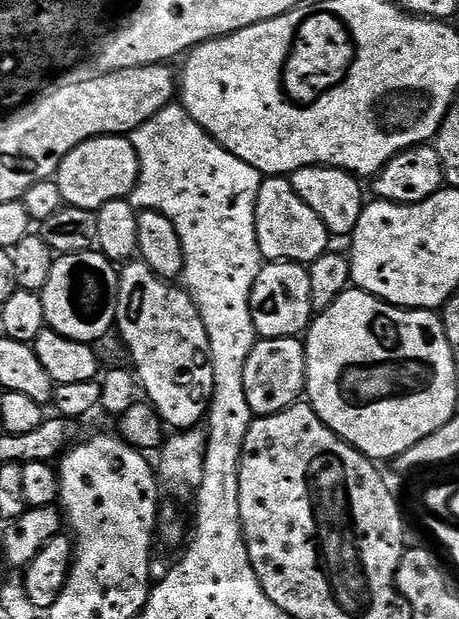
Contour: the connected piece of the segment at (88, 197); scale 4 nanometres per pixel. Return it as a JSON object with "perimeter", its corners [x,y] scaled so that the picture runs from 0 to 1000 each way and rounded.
{"perimeter":[[[227,218],[198,228],[181,228],[181,234],[155,241],[155,247],[137,254],[120,288],[144,331],[214,342],[242,325],[281,320],[298,296],[305,271],[288,223]]]}

